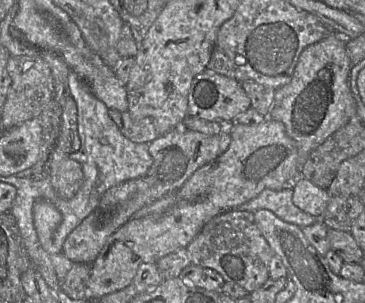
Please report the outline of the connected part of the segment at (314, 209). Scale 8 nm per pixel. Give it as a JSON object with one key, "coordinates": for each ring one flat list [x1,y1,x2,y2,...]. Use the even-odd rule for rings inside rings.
{"coordinates":[[300,177,294,183,292,200,305,213,321,218,328,206,329,194,326,189]]}

